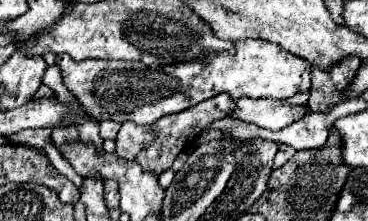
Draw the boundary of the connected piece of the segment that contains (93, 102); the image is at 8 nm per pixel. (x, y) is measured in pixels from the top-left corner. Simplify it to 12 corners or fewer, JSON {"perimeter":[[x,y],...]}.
{"perimeter":[[270,41],[170,67],[58,55],[94,121],[152,125],[218,93],[288,99],[312,65]]}

